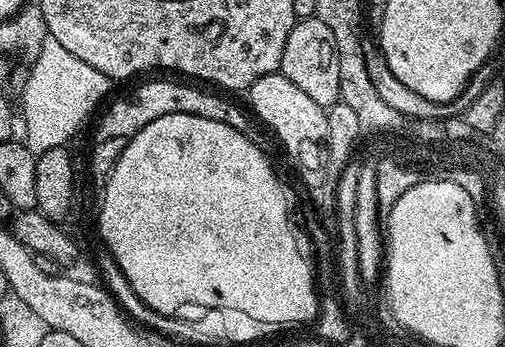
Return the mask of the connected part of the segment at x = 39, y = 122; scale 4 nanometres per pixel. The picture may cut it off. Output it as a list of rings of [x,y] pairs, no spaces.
[[[50,38],[29,64],[29,70],[31,73],[23,84],[23,124],[27,129],[21,136],[27,149],[36,154],[64,147],[66,140],[73,139],[75,131],[90,118],[91,111],[108,99],[107,91],[113,88],[113,81],[101,70],[93,70],[81,58],[69,54],[61,42]]]

